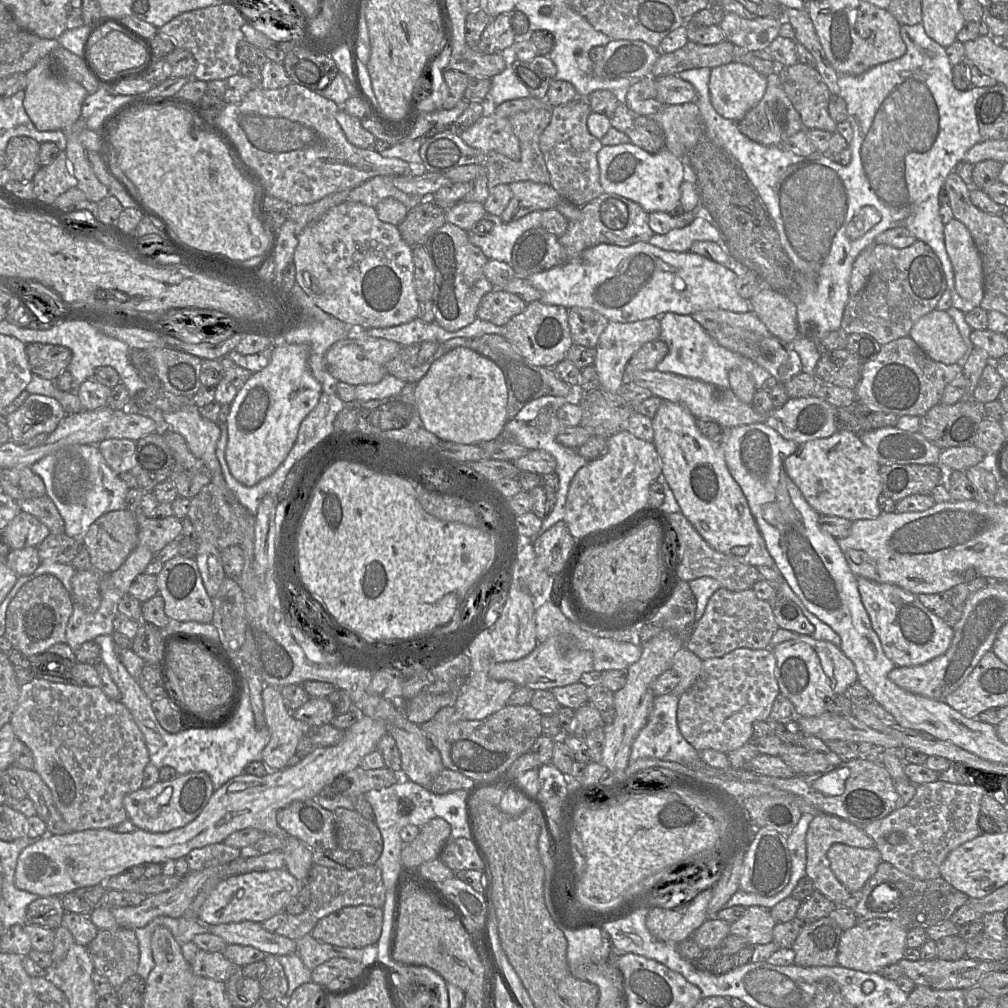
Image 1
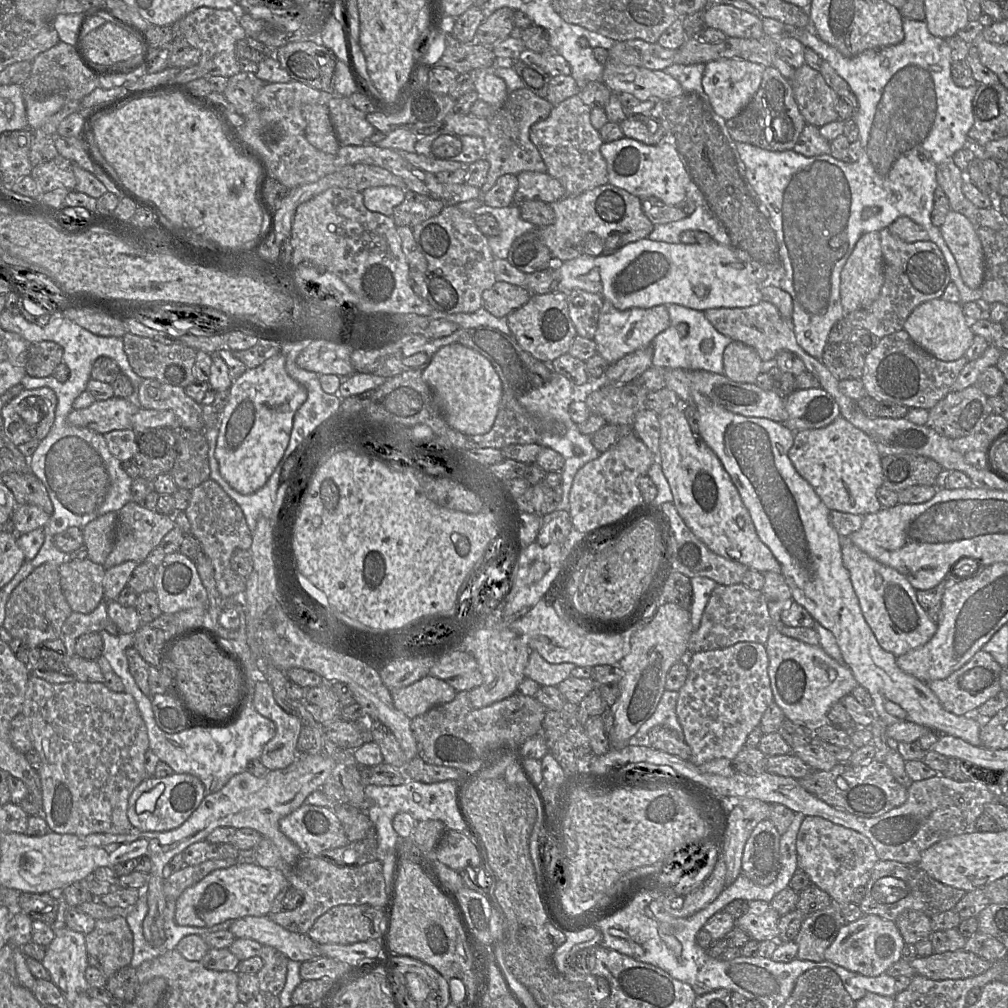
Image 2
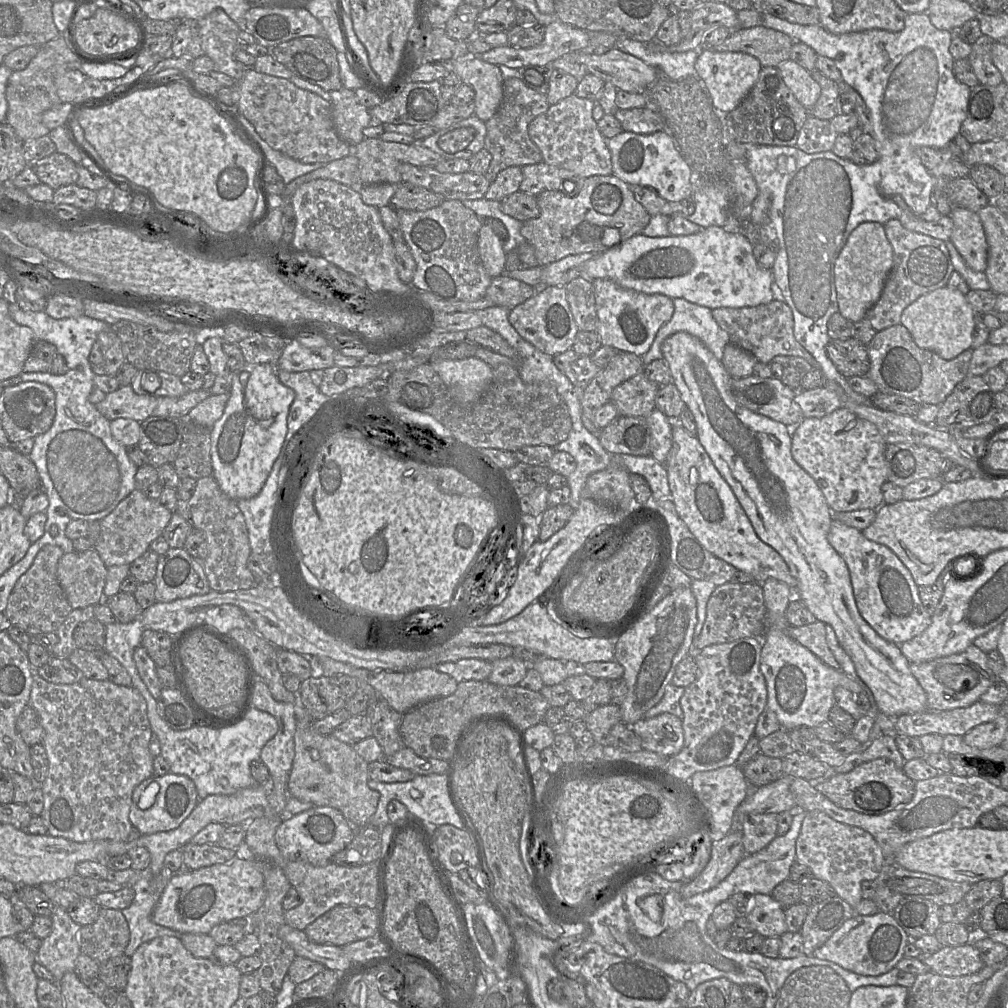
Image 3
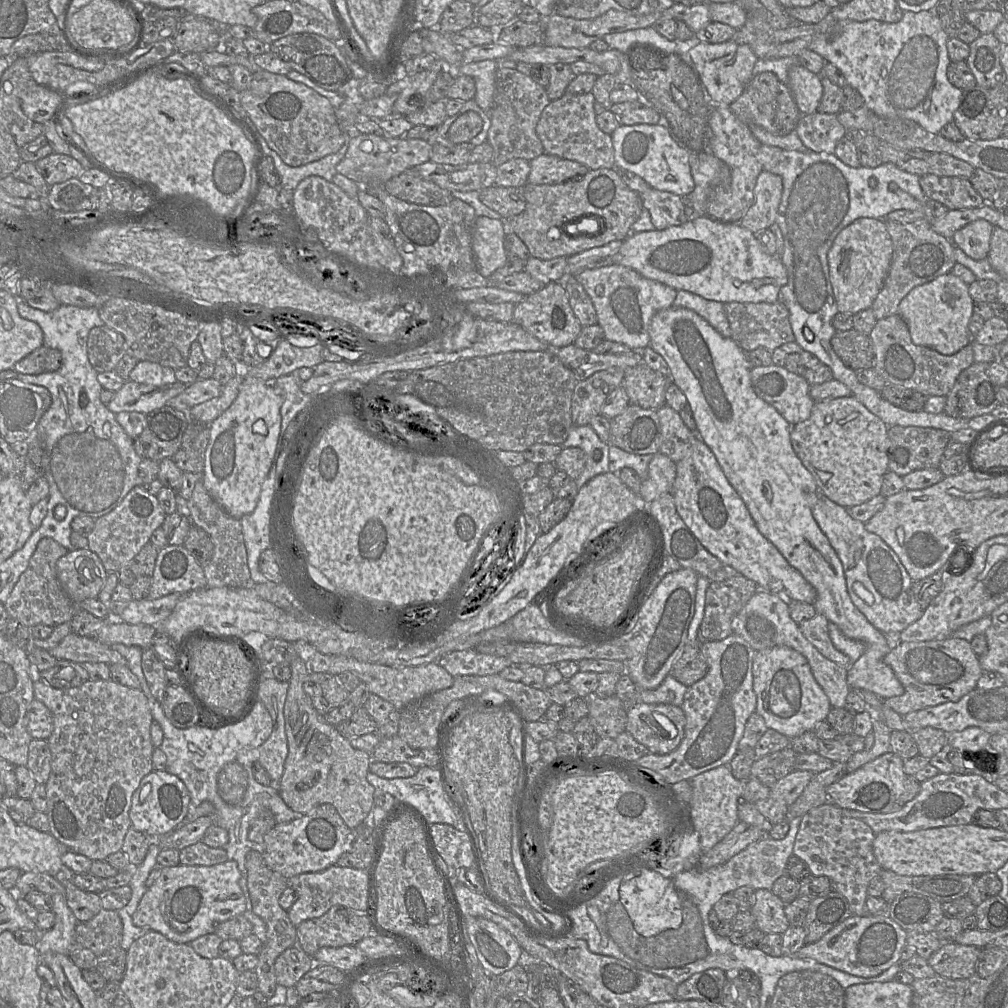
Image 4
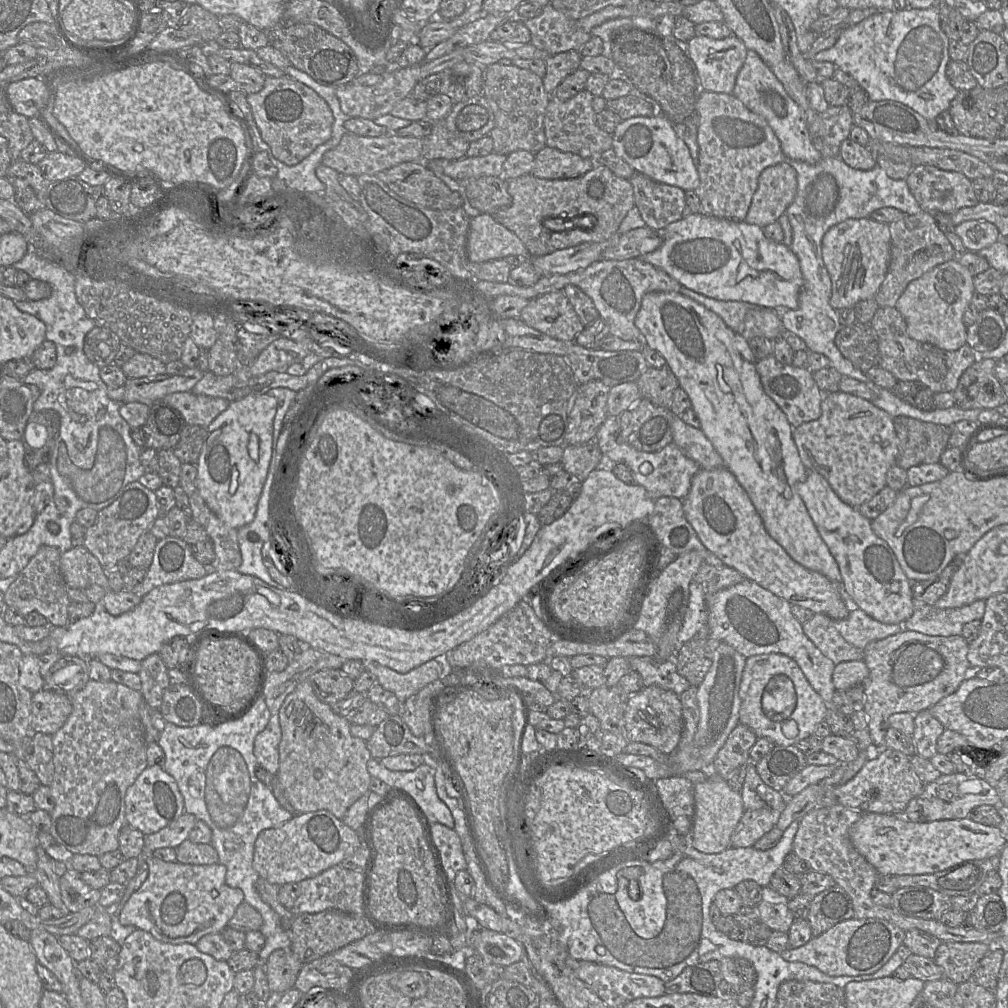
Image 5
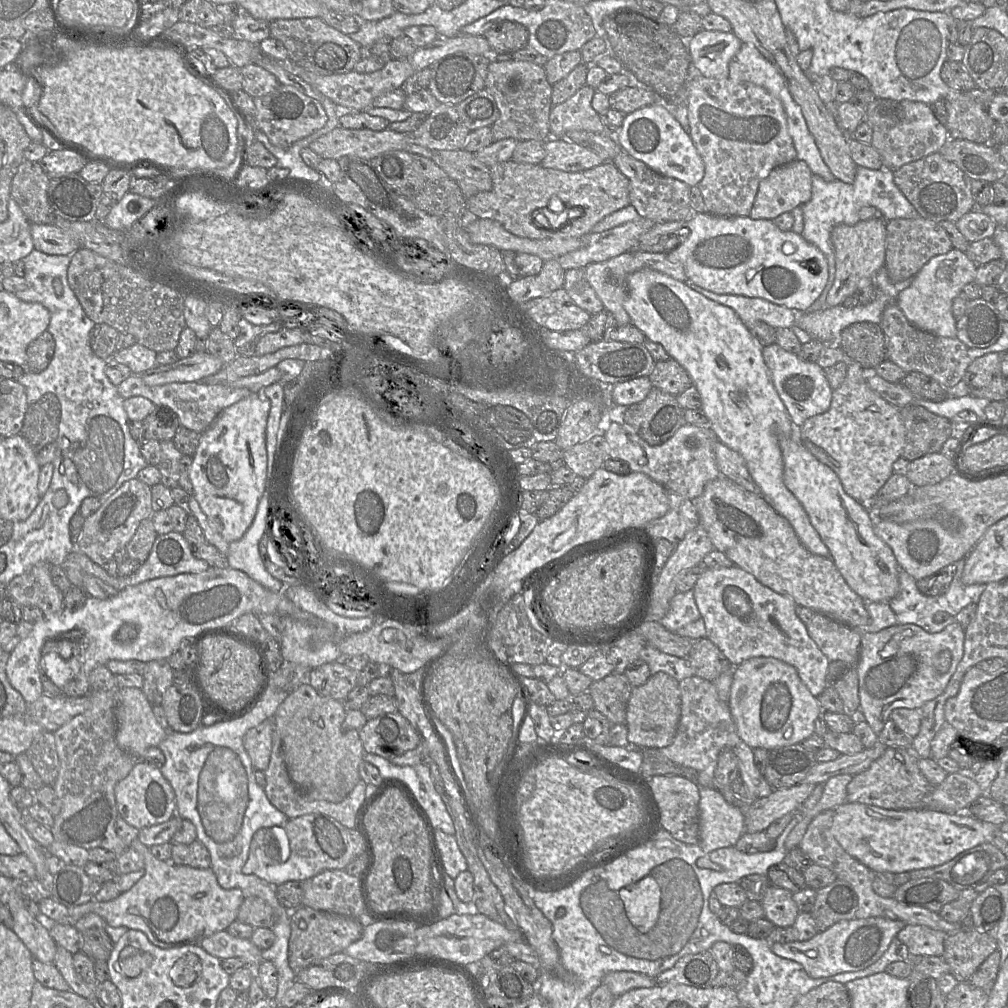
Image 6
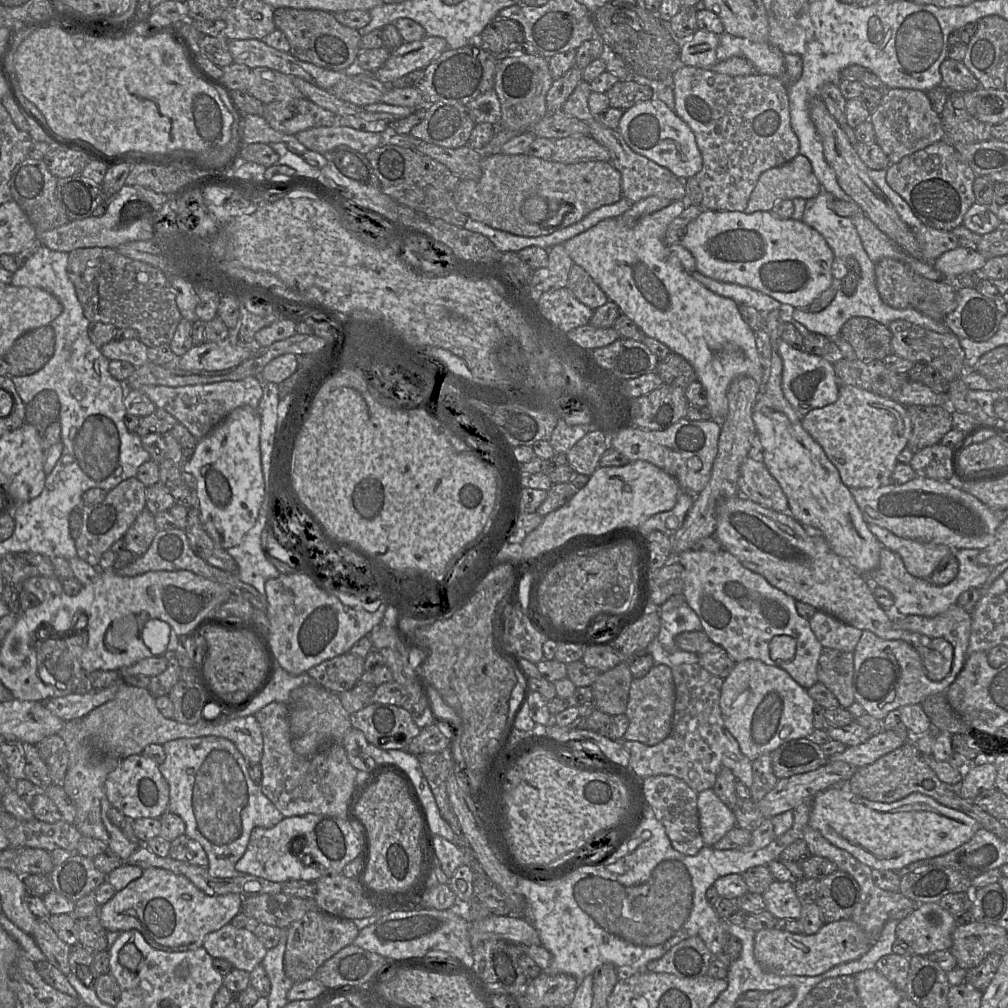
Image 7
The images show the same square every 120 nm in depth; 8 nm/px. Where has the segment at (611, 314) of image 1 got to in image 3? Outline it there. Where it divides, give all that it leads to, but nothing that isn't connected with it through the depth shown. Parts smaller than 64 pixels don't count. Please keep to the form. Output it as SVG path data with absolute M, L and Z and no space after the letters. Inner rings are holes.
M720 226L702 228L690 235L635 235L601 254L595 254L582 266L580 277L590 281L599 278L609 279L622 288L645 294L663 294L672 299L683 298L711 310L720 307L742 308L767 304L776 298L778 291L772 270L759 266L751 242L743 234L727 231Z

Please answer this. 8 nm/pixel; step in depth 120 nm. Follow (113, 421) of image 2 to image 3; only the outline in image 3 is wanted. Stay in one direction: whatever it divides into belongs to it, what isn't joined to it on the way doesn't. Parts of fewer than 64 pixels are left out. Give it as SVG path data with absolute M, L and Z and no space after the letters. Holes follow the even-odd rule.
M131 385L120 386L106 394L103 401L96 404L97 410L109 421L129 418L138 422L152 415L158 405L158 397L150 394L137 394Z

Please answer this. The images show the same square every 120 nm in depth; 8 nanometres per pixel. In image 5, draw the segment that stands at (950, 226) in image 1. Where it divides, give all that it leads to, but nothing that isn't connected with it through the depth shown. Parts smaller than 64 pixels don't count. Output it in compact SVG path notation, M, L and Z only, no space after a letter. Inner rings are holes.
M985 220L964 221L955 227L956 234L968 251L977 252L1000 239L997 227Z

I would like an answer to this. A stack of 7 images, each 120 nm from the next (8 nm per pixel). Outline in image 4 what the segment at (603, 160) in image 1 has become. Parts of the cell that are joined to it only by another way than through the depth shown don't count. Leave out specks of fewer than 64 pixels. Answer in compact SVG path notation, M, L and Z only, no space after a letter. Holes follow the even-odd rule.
M663 124L620 125L612 133L615 166L640 176L650 187L681 197L690 194L695 183L690 166L690 152L686 150Z

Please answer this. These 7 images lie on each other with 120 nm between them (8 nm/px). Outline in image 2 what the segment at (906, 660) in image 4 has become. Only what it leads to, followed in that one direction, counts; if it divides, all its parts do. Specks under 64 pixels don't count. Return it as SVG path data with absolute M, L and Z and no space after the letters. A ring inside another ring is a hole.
M979 650L964 666L943 680L927 683L941 706L956 715L974 715L977 709L995 696L1002 688L1000 673L1002 666L987 652Z

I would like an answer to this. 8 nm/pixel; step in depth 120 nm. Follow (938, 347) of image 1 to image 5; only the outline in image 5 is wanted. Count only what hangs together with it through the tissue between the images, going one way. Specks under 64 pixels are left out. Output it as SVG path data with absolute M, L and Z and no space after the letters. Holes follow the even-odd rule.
M957 258L944 262L912 280L896 303L902 314L908 335L919 342L954 351L966 343L967 327L963 314L971 304L974 289L974 276L962 266Z

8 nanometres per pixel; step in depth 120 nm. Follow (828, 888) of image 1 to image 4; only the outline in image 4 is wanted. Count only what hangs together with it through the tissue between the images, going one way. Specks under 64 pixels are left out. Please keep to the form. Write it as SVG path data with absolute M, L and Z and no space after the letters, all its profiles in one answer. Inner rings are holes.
M828 800L801 817L793 854L808 865L810 874L831 880L832 889L846 898L852 915L864 916L868 885L882 869L873 853L875 835L867 824L843 815L842 808Z

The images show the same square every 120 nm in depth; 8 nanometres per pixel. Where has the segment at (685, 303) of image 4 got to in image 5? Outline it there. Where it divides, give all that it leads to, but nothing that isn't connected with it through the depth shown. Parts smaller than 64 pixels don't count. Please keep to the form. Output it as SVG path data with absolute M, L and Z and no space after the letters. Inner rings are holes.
M684 286L680 288L679 293L695 300L708 310L717 314L730 329L739 334L743 331L743 322L747 311L751 306L758 306L742 301L717 300Z

